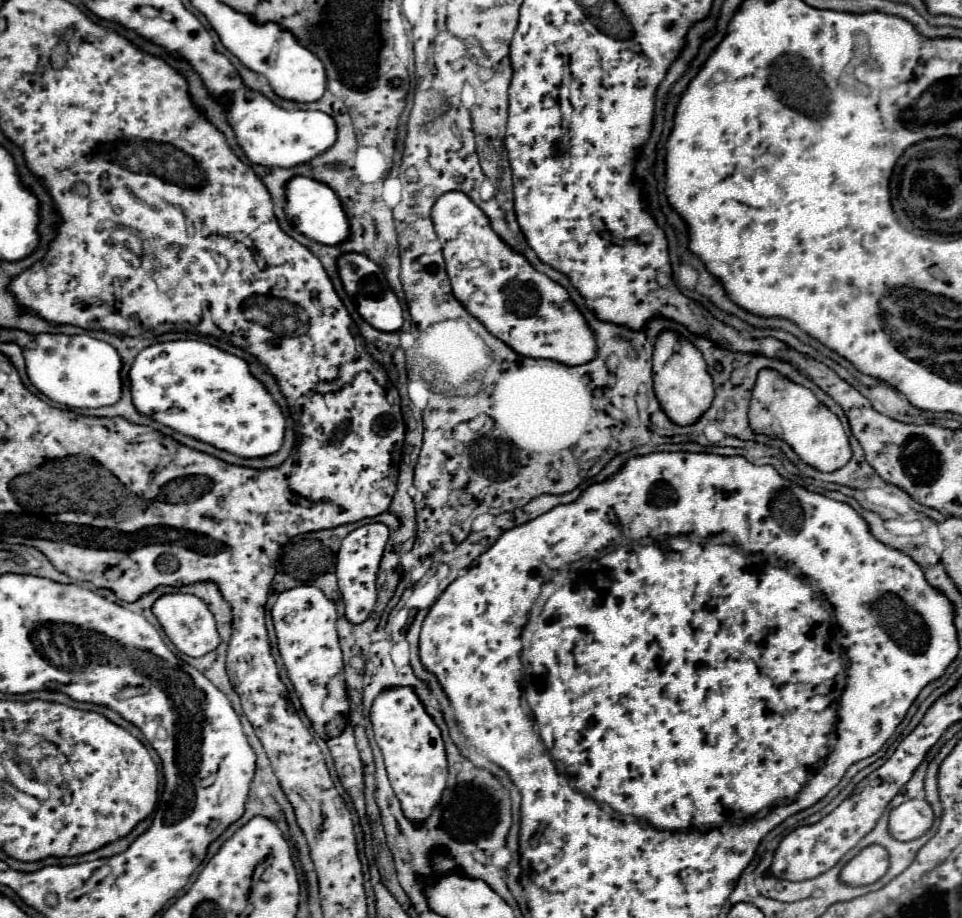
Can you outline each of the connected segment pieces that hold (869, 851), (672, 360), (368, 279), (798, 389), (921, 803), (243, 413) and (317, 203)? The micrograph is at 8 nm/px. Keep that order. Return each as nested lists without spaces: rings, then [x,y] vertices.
[[[868,846],[856,854],[840,872],[840,880],[850,886],[866,886],[880,880],[888,870],[888,852],[882,846]]]
[[[662,332],[654,344],[654,392],[666,416],[678,426],[696,424],[714,400],[712,378],[702,354],[674,332]]]
[[[346,252],[338,258],[338,262],[348,262],[348,264],[338,264],[338,278],[342,280],[344,290],[356,300],[360,316],[376,330],[382,330],[382,332],[400,330],[400,326],[404,322],[402,306],[400,306],[398,298],[394,296],[392,288],[388,286],[382,268],[378,268],[378,264],[374,264],[370,258],[362,256],[358,252]]]
[[[762,370],[758,374],[748,420],[756,434],[784,440],[808,466],[816,468],[818,472],[836,472],[852,458],[848,436],[838,416],[820,404],[808,388],[790,382],[786,376],[774,370]]]
[[[912,798],[902,802],[898,808],[890,812],[888,828],[890,836],[900,842],[916,840],[930,830],[934,822],[934,812],[924,798]]]
[[[198,340],[162,342],[144,348],[130,368],[130,392],[136,410],[152,420],[174,428],[180,434],[208,442],[220,450],[244,458],[268,456],[280,450],[284,440],[284,416],[266,388],[250,374],[248,364],[228,352]]]
[[[294,176],[288,180],[288,184],[286,184],[286,216],[290,218],[290,222],[294,224],[294,228],[300,234],[304,234],[320,244],[340,244],[350,236],[348,218],[340,206],[338,196],[332,192],[332,188],[328,188],[326,184],[322,184],[314,178]]]

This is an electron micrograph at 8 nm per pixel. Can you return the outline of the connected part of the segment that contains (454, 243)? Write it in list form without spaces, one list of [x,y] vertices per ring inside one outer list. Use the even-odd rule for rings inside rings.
[[[464,192],[442,194],[432,208],[432,222],[434,222],[434,232],[442,244],[446,272],[448,272],[456,300],[476,320],[480,320],[490,334],[500,338],[518,356],[524,356],[524,358],[548,358],[568,366],[584,364],[594,358],[596,354],[594,334],[588,328],[584,316],[572,304],[568,292],[560,284],[550,280],[548,276],[536,272],[522,254],[506,246],[490,228],[486,214]]]

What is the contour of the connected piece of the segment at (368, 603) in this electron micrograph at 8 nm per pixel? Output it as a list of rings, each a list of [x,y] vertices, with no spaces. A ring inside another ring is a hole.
[[[374,522],[374,524],[366,524],[366,526],[356,528],[354,532],[350,532],[342,540],[342,546],[338,550],[336,562],[338,588],[340,588],[344,604],[346,604],[346,618],[354,624],[364,622],[376,604],[377,574],[386,542],[388,542],[388,528],[380,522]]]

